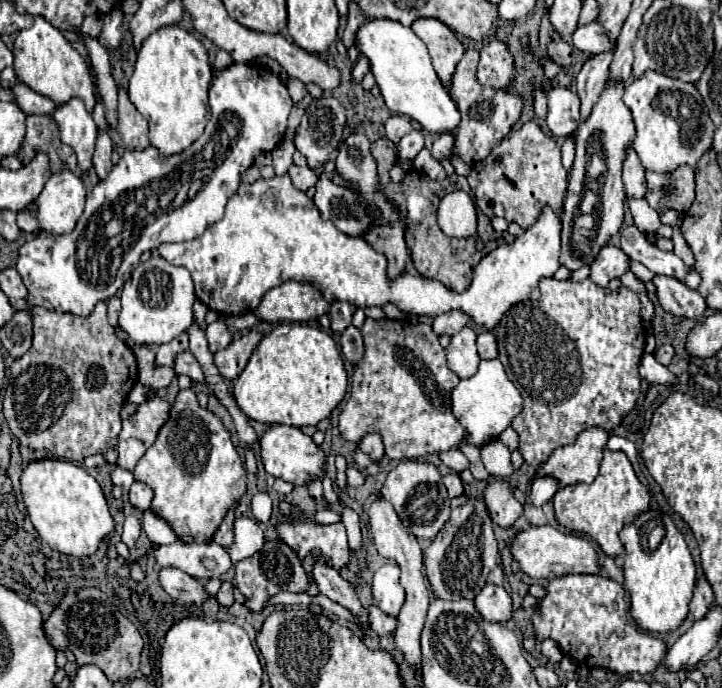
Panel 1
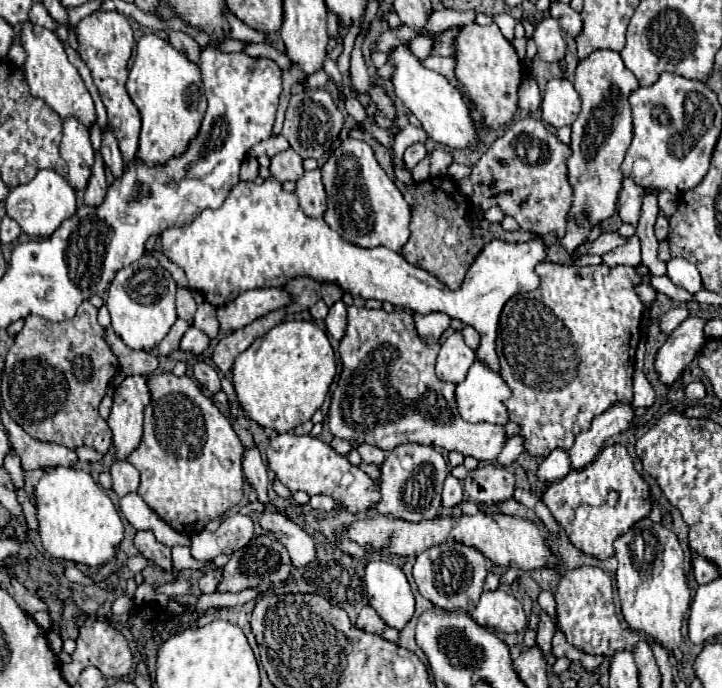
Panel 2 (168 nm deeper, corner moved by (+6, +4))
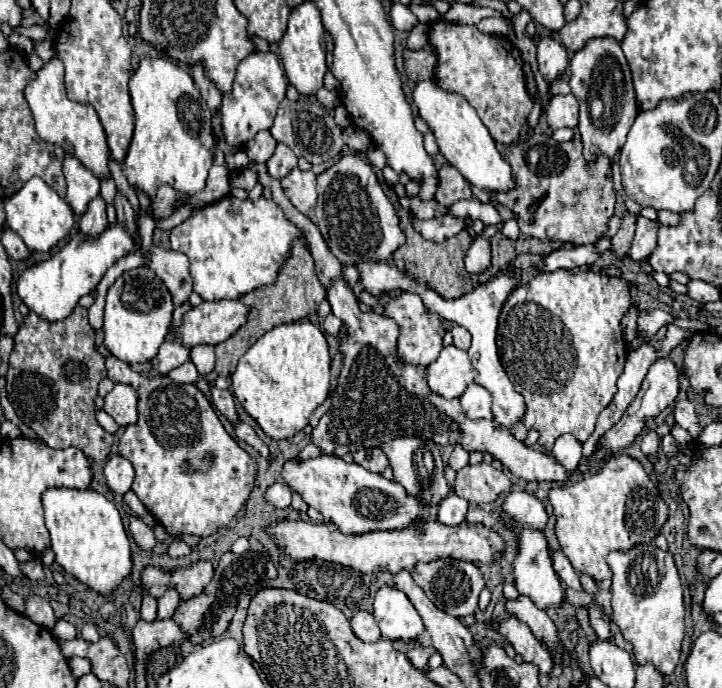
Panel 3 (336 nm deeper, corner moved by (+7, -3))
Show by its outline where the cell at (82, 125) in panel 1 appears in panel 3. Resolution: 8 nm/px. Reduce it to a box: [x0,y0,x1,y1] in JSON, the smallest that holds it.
[64,155,100,215]

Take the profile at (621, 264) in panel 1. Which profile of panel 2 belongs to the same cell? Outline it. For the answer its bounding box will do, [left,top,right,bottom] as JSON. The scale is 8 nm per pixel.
[601,236,641,268]

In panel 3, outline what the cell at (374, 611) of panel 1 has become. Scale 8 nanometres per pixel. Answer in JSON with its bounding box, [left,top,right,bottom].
[350,611,382,641]

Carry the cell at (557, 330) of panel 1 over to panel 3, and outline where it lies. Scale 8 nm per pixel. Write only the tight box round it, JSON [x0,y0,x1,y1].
[498,269,632,451]

